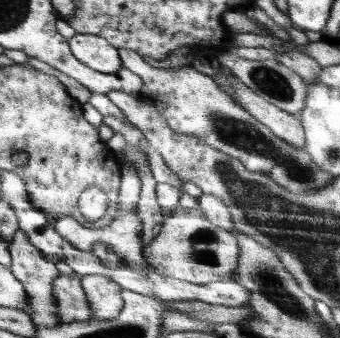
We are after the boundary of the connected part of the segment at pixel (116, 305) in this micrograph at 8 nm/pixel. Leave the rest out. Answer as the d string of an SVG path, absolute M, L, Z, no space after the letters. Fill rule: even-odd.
M98 274L80 277L81 286L85 288L93 313L90 320L111 320L118 317L124 302L120 291L122 288L112 279Z

